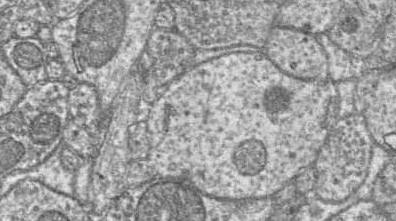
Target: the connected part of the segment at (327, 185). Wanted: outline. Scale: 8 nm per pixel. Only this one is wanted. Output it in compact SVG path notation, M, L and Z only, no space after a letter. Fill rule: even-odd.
M355 112L338 119L313 164L317 175L313 195L328 202L347 199L366 178L373 144L362 114Z

